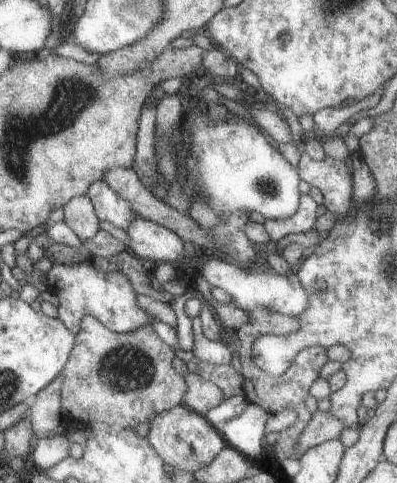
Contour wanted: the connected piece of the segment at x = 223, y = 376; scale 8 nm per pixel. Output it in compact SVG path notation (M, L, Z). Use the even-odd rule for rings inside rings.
M198 362L198 374L204 380L209 380L221 389L224 399L233 395L243 395L244 379L231 364L212 364L211 362Z

